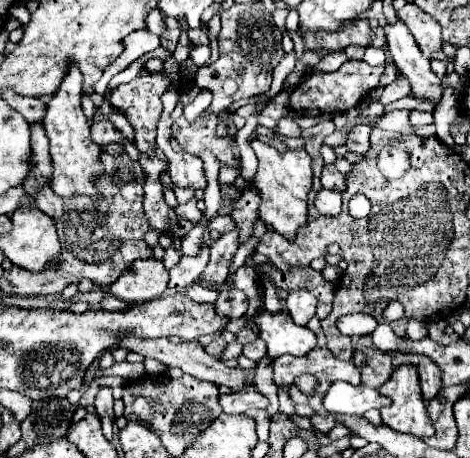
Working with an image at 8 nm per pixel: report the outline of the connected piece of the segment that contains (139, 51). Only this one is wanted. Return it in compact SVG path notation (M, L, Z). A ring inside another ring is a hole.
M140 29L140 31L130 33L130 37L126 37L126 39L122 41L122 45L124 45L124 51L120 53L118 59L114 59L114 61L110 63L108 69L104 69L100 81L94 83L92 93L104 95L106 89L108 89L110 79L112 79L116 73L120 73L122 69L126 69L134 59L138 59L138 57L142 57L142 55L158 49L162 43L160 43L158 35L152 35L148 29Z

